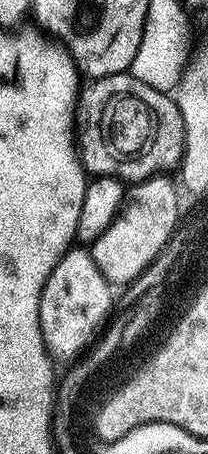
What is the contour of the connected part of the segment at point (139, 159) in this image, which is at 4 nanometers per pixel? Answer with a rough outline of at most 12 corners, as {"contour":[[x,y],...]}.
{"contour":[[131,73],[81,86],[89,176],[151,179],[184,158],[171,94]]}

